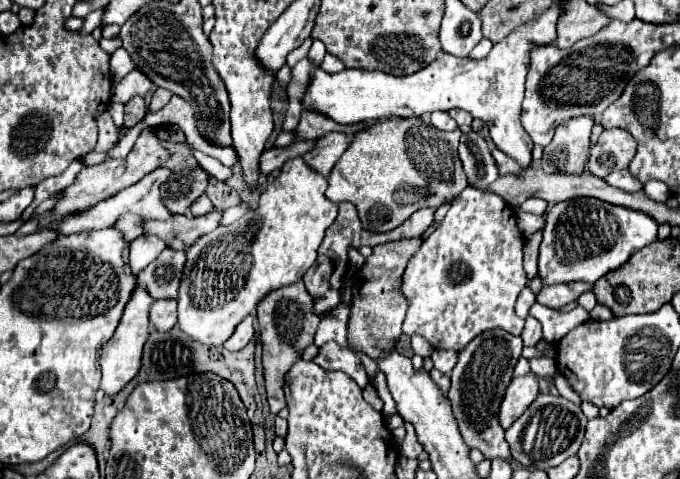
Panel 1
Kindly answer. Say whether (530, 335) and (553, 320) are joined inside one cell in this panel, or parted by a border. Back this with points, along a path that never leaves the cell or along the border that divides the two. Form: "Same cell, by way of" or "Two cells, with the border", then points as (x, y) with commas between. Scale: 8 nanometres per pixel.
Two cells, with the border (529, 315), (533, 316), (534, 318), (536, 318), (536, 320), (538, 320), (538, 322), (540, 322), (543, 332), (543, 338)

